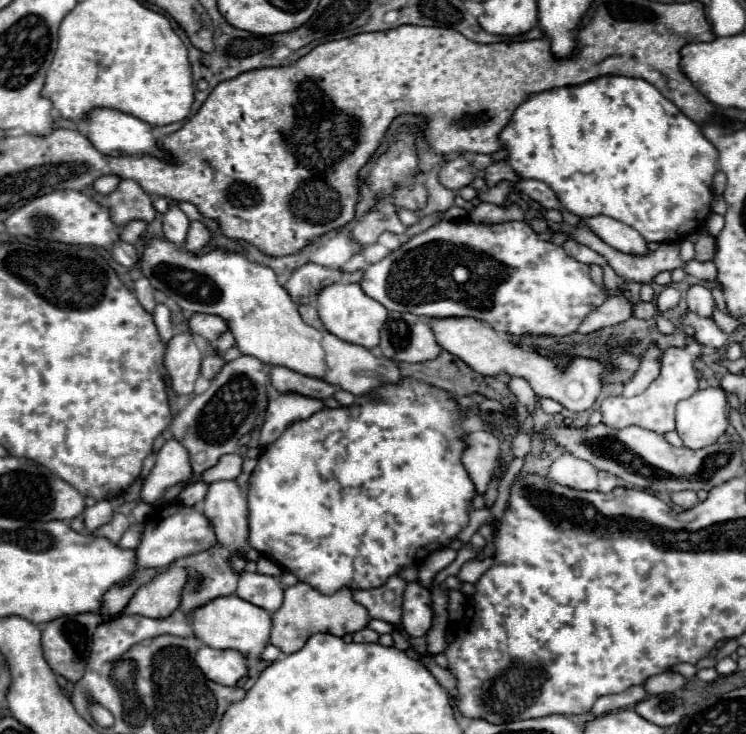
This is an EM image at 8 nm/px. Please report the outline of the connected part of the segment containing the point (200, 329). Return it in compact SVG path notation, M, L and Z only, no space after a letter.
M194 313L188 321L188 327L194 335L200 335L214 343L222 333L228 331L228 323L218 317L218 315L204 315L204 313Z

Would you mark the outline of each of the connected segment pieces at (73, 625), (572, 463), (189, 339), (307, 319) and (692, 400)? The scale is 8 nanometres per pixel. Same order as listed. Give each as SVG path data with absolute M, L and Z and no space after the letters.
M78 613L72 617L60 617L46 625L42 633L42 649L50 669L56 675L64 675L70 683L78 683L84 673L84 659L80 653L90 653L90 637L94 629L102 623L100 613Z
M568 453L560 455L552 463L548 477L560 485L582 491L594 491L598 487L598 471L588 461L582 461Z
M178 333L166 347L164 365L170 375L172 391L178 397L188 397L194 393L194 383L200 375L202 351L196 345L192 333Z
M306 303L306 305L298 305L298 313L300 317L304 319L304 323L316 327L316 329L322 329L322 321L318 319L318 313L316 313L316 307L312 303Z
M722 387L696 391L676 407L676 431L688 449L718 441L728 427L728 399Z

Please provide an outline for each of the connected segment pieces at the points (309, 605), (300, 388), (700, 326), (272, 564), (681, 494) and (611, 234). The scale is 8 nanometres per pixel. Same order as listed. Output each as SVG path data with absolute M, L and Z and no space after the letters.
M296 583L296 585L284 589L284 603L272 615L270 643L276 645L286 655L290 655L290 653L296 653L298 649L302 649L302 645L314 633L330 633L336 637L352 635L352 633L364 629L368 619L370 619L368 611L352 599L352 591L348 587L342 587L332 595L324 595L308 583Z
M272 367L272 385L280 393L292 391L292 393L300 393L306 397L314 397L314 399L330 399L336 391L334 385L328 385L328 383L314 379L314 377L300 375L300 373L290 371L286 367Z
M688 311L688 313L682 315L682 323L690 325L694 329L694 337L696 337L696 341L700 345L706 345L706 347L722 347L722 345L726 345L728 335L718 329L714 319L702 319L696 313Z
M262 557L258 561L258 573L264 573L264 575L272 575L272 577L278 577L282 573L282 569L278 567L276 561L272 561L270 557Z
M678 491L678 493L670 493L672 503L680 505L682 509L692 509L694 505L698 505L698 495L696 491Z
M598 215L598 217L584 219L584 223L604 243L608 243L610 247L614 247L622 253L630 253L630 255L650 255L652 253L648 249L648 243L644 241L644 237L636 229L632 229L632 227L628 227L616 219Z

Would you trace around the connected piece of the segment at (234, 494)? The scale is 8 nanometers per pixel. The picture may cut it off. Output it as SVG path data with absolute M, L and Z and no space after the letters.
M216 481L216 483L210 483L210 489L208 489L208 495L204 499L204 515L206 519L210 521L214 533L216 533L216 539L220 543L220 547L224 547L230 557L228 557L228 563L230 567L234 569L234 573L242 575L244 573L244 567L246 567L246 559L242 557L244 551L248 549L248 505L246 505L246 495L244 491L238 487L236 481Z

